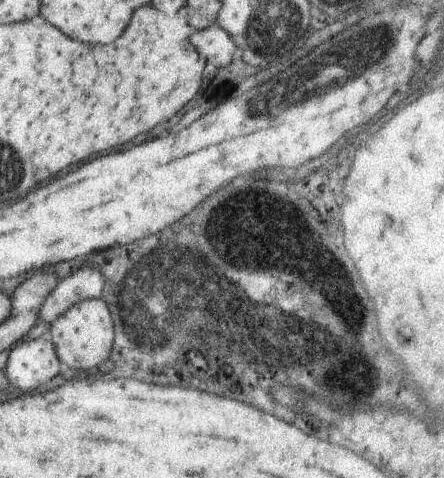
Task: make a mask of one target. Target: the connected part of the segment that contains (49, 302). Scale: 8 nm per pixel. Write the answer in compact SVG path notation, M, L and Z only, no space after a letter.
M86 266L64 278L58 286L46 297L41 311L40 322L50 323L57 319L69 306L82 299L100 297L104 288L104 276L94 266Z

